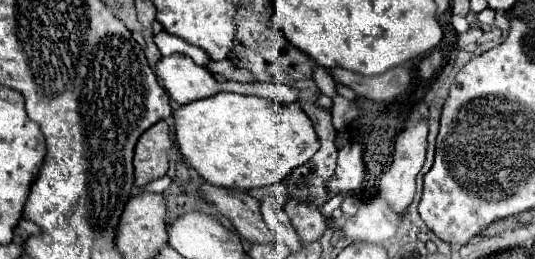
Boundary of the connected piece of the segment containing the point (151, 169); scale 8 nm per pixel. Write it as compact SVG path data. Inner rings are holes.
M156 122L148 128L134 150L134 184L144 186L168 172L168 150L172 146L168 124Z

